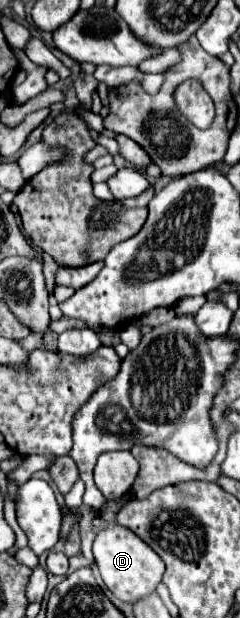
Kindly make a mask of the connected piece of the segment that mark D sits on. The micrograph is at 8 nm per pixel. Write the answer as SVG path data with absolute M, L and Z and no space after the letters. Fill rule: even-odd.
M113 524L97 534L93 542L93 556L107 588L119 600L125 600L125 602L137 602L139 598L151 594L161 582L161 576L165 572L165 564L153 552L153 548L141 542L141 538L133 536L133 532L129 532L127 528L121 528L121 524Z

